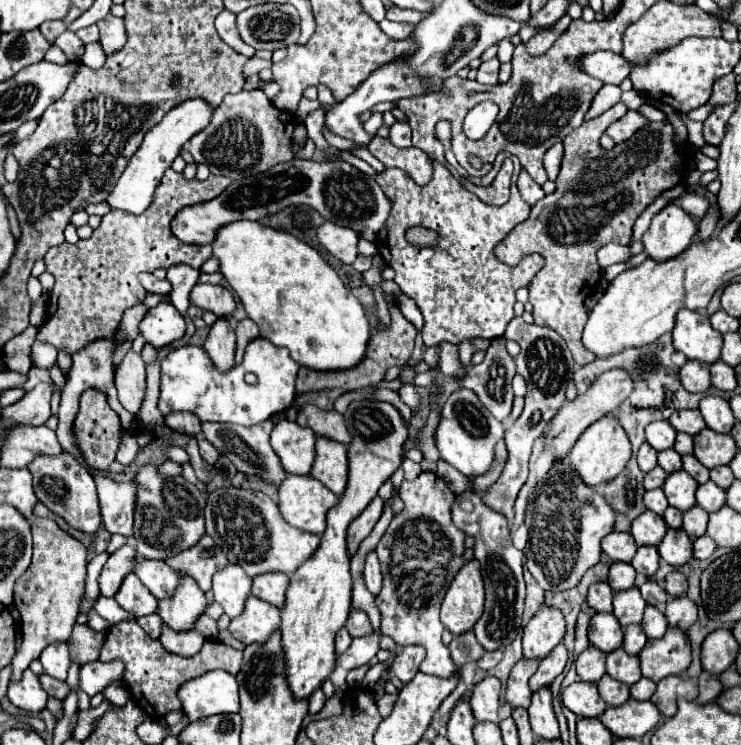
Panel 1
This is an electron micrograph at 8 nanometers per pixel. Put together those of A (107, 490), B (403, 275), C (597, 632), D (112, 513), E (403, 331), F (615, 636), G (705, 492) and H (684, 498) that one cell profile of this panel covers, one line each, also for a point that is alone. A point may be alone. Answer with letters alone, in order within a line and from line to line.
A D
B
C F
E
G
H

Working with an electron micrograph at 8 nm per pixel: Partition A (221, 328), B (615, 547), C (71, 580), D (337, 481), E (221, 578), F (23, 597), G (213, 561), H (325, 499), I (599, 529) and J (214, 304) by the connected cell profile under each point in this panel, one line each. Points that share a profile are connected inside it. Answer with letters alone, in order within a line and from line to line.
A
B
C F
D
E
G
H
I
J

